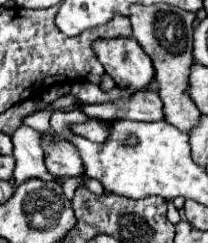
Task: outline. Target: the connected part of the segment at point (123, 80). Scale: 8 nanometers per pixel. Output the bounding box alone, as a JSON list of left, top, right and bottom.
[97,39,155,89]

